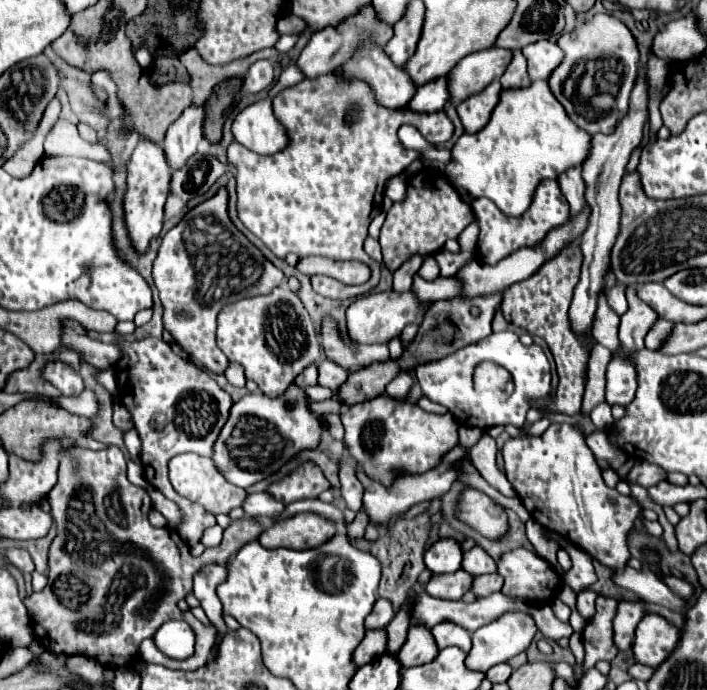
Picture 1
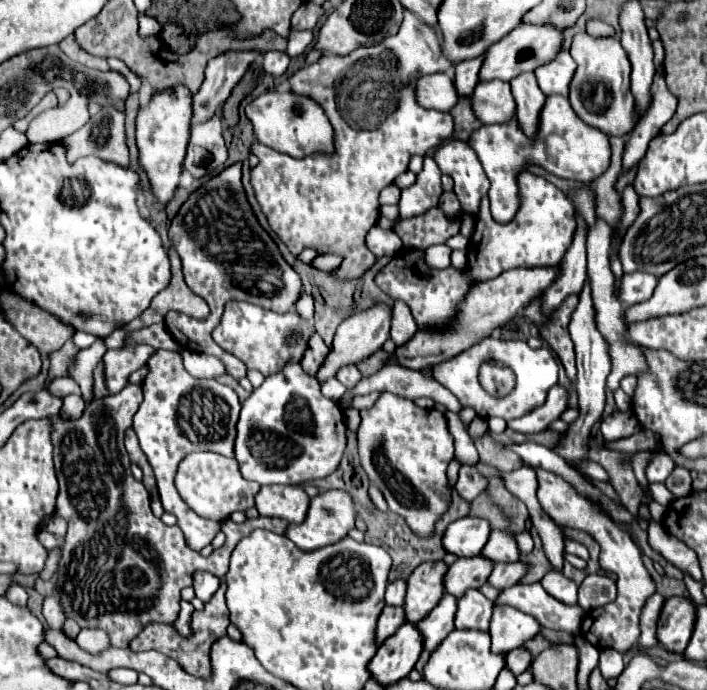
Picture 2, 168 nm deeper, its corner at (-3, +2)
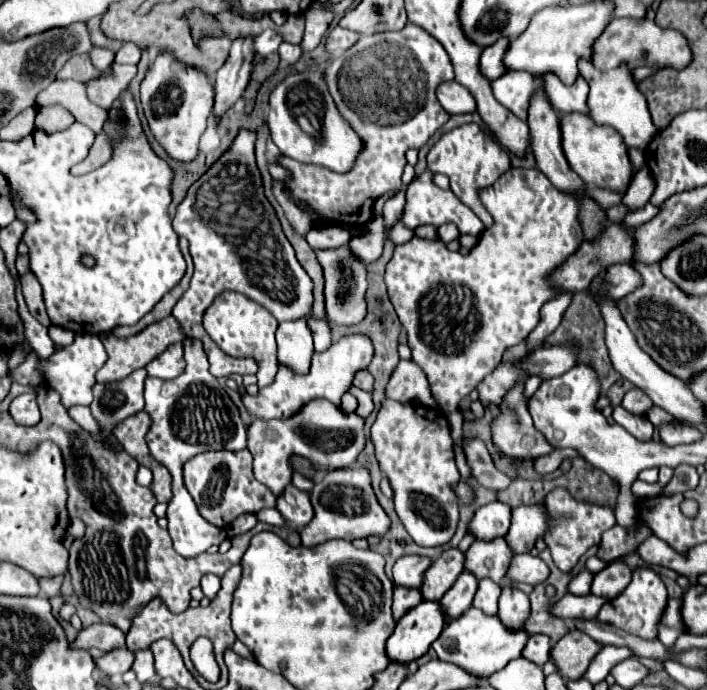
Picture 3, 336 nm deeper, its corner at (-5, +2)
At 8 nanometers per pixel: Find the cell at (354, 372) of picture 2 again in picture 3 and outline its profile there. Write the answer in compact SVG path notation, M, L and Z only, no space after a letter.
M360 370L360 372L356 372L352 384L354 384L356 388L360 388L360 390L370 392L370 390L372 390L372 384L374 384L374 378L372 378L372 374L370 374L368 370Z

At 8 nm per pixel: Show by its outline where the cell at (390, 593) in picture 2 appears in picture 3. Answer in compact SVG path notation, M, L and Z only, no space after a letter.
M404 556L394 564L394 586L418 588L424 572L432 562L422 556Z

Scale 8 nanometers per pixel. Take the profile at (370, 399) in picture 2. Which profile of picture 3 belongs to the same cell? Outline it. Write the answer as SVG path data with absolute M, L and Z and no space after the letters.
M402 360L396 370L392 372L388 384L386 384L386 396L400 400L400 402L410 402L410 400L420 400L426 406L434 406L432 394L428 390L428 382L424 378L424 372L414 366L410 360Z

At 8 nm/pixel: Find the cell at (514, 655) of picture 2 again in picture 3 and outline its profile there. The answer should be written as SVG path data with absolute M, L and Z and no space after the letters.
M536 634L536 636L530 636L528 638L528 644L524 646L524 652L522 652L522 658L542 666L548 658L550 658L550 638L548 636L542 636L542 634Z

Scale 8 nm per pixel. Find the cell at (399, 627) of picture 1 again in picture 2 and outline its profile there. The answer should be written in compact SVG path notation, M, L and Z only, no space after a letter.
M424 562L420 564L408 578L408 594L406 594L406 620L422 620L426 612L430 612L438 600L444 596L444 574L448 564Z

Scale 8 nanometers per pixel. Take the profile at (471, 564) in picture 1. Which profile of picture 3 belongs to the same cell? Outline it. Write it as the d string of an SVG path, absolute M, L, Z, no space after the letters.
M518 506L512 510L512 524L504 536L512 554L530 552L536 538L542 538L548 528L544 506Z

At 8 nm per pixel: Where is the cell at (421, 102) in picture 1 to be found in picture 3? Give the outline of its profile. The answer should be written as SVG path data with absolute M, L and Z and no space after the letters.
M500 38L492 46L482 50L482 56L480 56L480 72L482 72L482 76L486 76L488 80L496 80L498 76L504 74L502 56L504 56L508 44L510 44L508 38Z

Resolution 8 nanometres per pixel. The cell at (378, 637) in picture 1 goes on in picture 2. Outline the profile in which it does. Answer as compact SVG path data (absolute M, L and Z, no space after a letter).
M384 606L378 620L378 628L376 628L378 644L382 644L382 640L392 636L392 632L396 632L402 622L406 622L406 614L402 606Z

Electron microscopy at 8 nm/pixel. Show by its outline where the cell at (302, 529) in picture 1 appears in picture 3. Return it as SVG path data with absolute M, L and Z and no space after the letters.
M366 468L328 472L322 482L314 484L312 492L318 492L318 510L314 510L312 522L304 530L300 530L302 546L318 546L336 538L352 542L354 538L366 538L370 534L384 534L390 528L390 518L376 502Z

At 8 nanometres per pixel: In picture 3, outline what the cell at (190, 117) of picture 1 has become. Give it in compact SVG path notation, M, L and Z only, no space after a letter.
M266 30L266 32L262 32L260 36L254 38L252 52L254 52L254 56L268 56L268 54L278 50L280 42L282 42L282 38L274 30Z

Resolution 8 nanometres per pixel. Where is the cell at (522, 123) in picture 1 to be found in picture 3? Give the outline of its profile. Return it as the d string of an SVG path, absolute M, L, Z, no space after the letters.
M562 112L560 114L560 128L564 128L562 132L562 144L564 144L564 156L570 164L570 168L590 186L600 186L600 188L610 188L610 190L618 190L618 192L624 192L632 180L632 164L628 160L628 148L626 144L622 142L620 134L610 128L610 126L598 126L592 122L590 116L584 116L582 112L578 114L572 114L572 112Z

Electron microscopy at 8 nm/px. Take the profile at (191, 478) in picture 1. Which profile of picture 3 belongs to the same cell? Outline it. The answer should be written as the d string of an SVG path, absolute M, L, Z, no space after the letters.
M248 450L230 452L204 452L190 458L184 464L184 486L194 498L200 514L214 526L226 528L240 514L256 514L262 508L272 508L276 504L276 496L270 488L260 484L252 474L252 456Z

